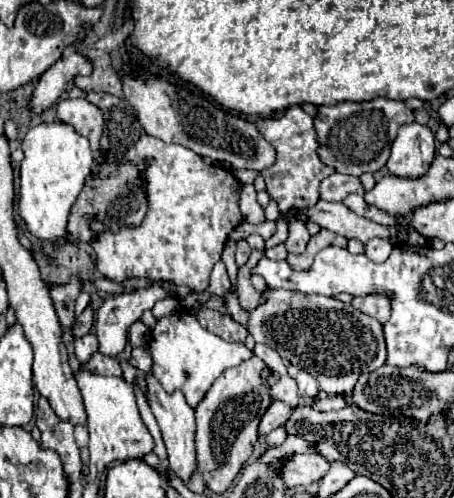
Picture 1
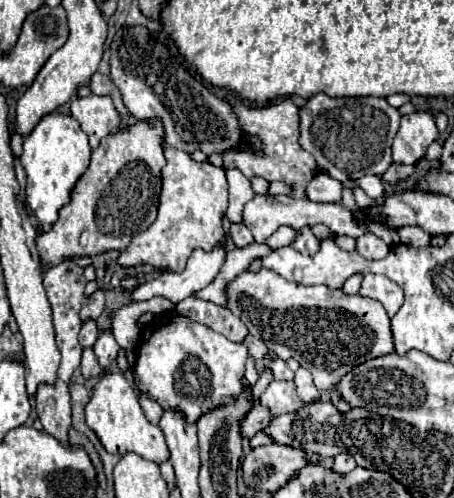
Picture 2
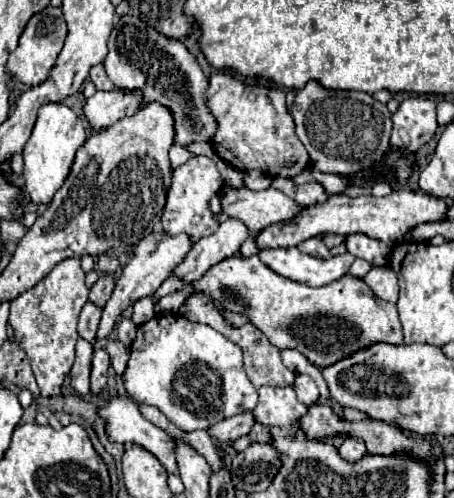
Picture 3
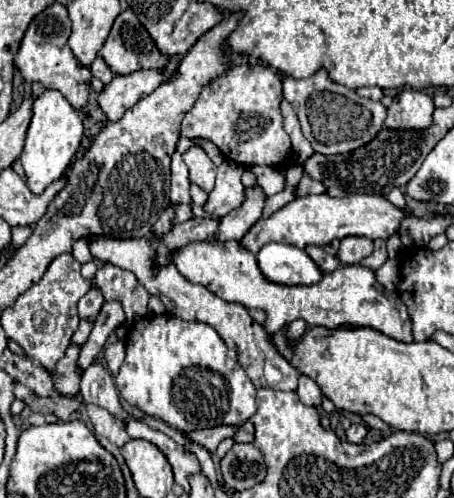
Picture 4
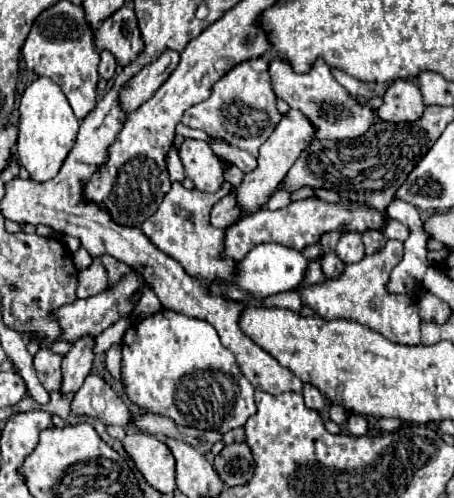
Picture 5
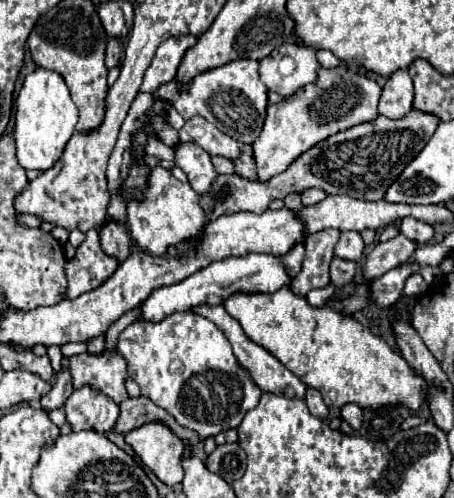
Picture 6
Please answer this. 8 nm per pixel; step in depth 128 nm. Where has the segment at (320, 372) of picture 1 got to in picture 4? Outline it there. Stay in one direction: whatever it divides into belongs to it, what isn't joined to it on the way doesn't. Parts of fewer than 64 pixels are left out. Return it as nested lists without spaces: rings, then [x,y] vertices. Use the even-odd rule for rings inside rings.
[[[194,242],[186,248],[172,254],[172,262],[176,264],[178,272],[192,284],[202,284],[216,296],[226,302],[242,304],[244,308],[258,308],[266,312],[264,330],[268,336],[274,336],[294,320],[304,320],[308,328],[328,328],[336,330],[342,326],[352,328],[374,328],[388,338],[410,342],[410,320],[404,308],[404,302],[398,294],[386,292],[374,278],[370,268],[362,266],[340,266],[338,270],[326,274],[320,284],[312,286],[286,286],[270,282],[262,270],[258,268],[256,256],[248,252],[244,246],[236,242],[216,244],[216,242]]]

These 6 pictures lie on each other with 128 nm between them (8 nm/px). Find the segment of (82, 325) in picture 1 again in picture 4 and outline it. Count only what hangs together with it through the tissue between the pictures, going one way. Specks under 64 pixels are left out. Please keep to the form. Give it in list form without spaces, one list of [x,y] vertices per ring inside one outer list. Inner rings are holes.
[[[104,264],[96,272],[92,286],[102,292],[104,300],[122,302],[124,312],[126,312],[126,322],[134,324],[136,320],[142,320],[148,314],[150,294],[132,272],[122,270],[114,264]]]

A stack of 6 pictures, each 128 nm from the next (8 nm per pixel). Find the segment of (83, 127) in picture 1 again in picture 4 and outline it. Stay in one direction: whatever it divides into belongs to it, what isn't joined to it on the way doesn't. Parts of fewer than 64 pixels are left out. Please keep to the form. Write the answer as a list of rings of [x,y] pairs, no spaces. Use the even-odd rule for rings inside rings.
[[[134,72],[132,76],[114,76],[98,96],[98,106],[108,122],[116,122],[138,100],[154,92],[162,84],[160,72]]]

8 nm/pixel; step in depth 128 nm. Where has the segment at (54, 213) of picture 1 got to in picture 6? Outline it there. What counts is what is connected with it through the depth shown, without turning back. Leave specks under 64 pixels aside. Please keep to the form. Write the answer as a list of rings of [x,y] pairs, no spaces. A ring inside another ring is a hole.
[[[36,68],[24,78],[24,86],[16,100],[16,156],[22,168],[26,170],[50,170],[60,160],[66,142],[74,134],[78,122],[78,110],[70,98],[64,78],[52,70]]]

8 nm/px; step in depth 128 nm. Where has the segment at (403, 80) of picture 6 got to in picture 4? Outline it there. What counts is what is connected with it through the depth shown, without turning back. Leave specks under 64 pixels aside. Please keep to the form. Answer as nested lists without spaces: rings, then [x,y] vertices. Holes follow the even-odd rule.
[[[404,88],[388,108],[384,126],[390,130],[426,130],[432,126],[434,102],[428,94]]]

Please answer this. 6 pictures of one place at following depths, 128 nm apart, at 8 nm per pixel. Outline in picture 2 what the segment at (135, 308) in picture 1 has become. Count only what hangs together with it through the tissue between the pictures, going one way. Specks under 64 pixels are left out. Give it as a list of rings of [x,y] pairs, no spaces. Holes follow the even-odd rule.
[[[214,248],[212,252],[196,250],[190,256],[182,274],[164,272],[156,280],[140,284],[136,290],[130,292],[130,302],[144,302],[154,296],[162,296],[178,304],[180,300],[194,296],[198,290],[206,288],[218,276],[224,258],[226,258],[224,248]],[[104,330],[102,336],[100,336],[100,338],[96,340],[96,344],[94,344],[96,358],[98,358],[98,362],[100,362],[104,368],[108,368],[112,360],[116,360],[118,350],[120,350],[120,346],[118,346],[118,342],[114,340],[112,330]]]

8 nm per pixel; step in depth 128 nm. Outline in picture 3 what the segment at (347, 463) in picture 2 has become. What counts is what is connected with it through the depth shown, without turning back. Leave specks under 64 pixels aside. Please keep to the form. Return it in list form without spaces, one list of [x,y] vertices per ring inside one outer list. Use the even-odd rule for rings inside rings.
[[[344,440],[342,446],[338,448],[338,454],[346,462],[358,462],[366,452],[364,452],[364,444],[360,444],[360,440]]]

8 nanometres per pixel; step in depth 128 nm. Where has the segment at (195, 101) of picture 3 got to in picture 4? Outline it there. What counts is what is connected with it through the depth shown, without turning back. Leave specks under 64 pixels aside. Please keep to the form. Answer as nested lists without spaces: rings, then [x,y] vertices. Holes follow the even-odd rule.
[[[130,8],[124,10],[116,18],[116,22],[114,22],[114,26],[110,30],[110,36],[108,36],[108,40],[104,42],[104,46],[102,46],[102,50],[98,54],[104,58],[104,62],[110,66],[110,70],[114,74],[124,76],[124,74],[134,74],[136,70],[156,70],[158,68],[164,74],[164,80],[170,80],[174,76],[174,72],[178,70],[178,64],[182,60],[182,56],[162,54],[158,50],[158,46],[156,46],[156,42],[148,36],[146,28],[140,24],[140,20],[136,18],[136,14]]]

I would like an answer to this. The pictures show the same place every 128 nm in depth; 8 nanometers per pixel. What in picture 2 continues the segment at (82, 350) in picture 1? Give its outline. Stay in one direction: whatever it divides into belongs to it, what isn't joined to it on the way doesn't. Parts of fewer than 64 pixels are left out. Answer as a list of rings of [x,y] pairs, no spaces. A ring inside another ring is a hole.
[[[94,320],[84,322],[84,324],[82,324],[82,330],[80,330],[80,334],[78,334],[78,342],[80,342],[80,346],[82,346],[82,348],[90,348],[90,346],[94,346],[96,338],[98,338],[96,322],[94,322]]]

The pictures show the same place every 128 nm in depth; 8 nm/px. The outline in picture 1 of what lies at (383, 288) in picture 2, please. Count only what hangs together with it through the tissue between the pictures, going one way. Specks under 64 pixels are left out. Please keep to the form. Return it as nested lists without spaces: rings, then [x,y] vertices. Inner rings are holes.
[[[372,294],[364,298],[354,298],[351,304],[356,310],[374,316],[380,324],[386,324],[391,315],[390,300],[387,294]]]

